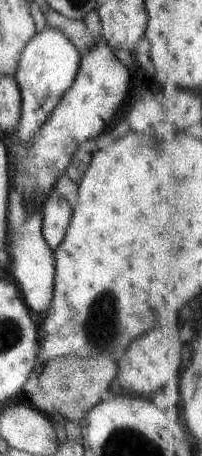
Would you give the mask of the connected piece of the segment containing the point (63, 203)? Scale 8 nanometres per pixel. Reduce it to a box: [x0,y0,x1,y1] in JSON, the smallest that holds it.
[41,190,72,252]

